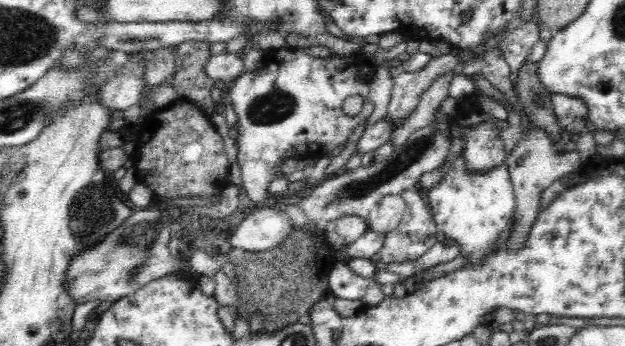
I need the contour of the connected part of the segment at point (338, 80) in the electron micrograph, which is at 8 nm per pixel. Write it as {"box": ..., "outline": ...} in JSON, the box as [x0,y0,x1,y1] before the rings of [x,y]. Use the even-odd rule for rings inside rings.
{"box":[230,47,374,206],"outline":[[[285,47],[279,50],[268,51],[266,53],[266,57],[261,63],[261,67],[255,71],[244,72],[239,78],[234,80],[235,82],[230,88],[230,104],[234,107],[235,113],[237,114],[237,127],[235,127],[234,133],[236,133],[237,136],[236,143],[239,154],[237,155],[236,162],[240,167],[242,185],[253,203],[256,203],[259,206],[269,205],[269,202],[267,202],[267,197],[269,196],[267,187],[269,183],[277,177],[277,172],[281,171],[281,164],[283,162],[291,158],[298,158],[300,156],[305,156],[307,159],[318,159],[324,155],[330,155],[337,152],[343,147],[343,145],[345,145],[345,143],[347,143],[349,137],[351,137],[351,133],[353,133],[353,129],[355,129],[355,127],[357,127],[361,121],[366,121],[366,119],[372,114],[374,105],[371,103],[363,104],[362,110],[354,117],[346,115],[341,108],[343,101],[345,101],[347,97],[351,97],[351,95],[368,97],[371,75],[365,76],[361,74],[361,67],[365,66],[366,63],[366,57],[364,57],[362,52],[345,58],[331,54],[329,57],[321,59],[321,57],[313,57],[313,55],[308,55],[302,49],[289,49]]]}

